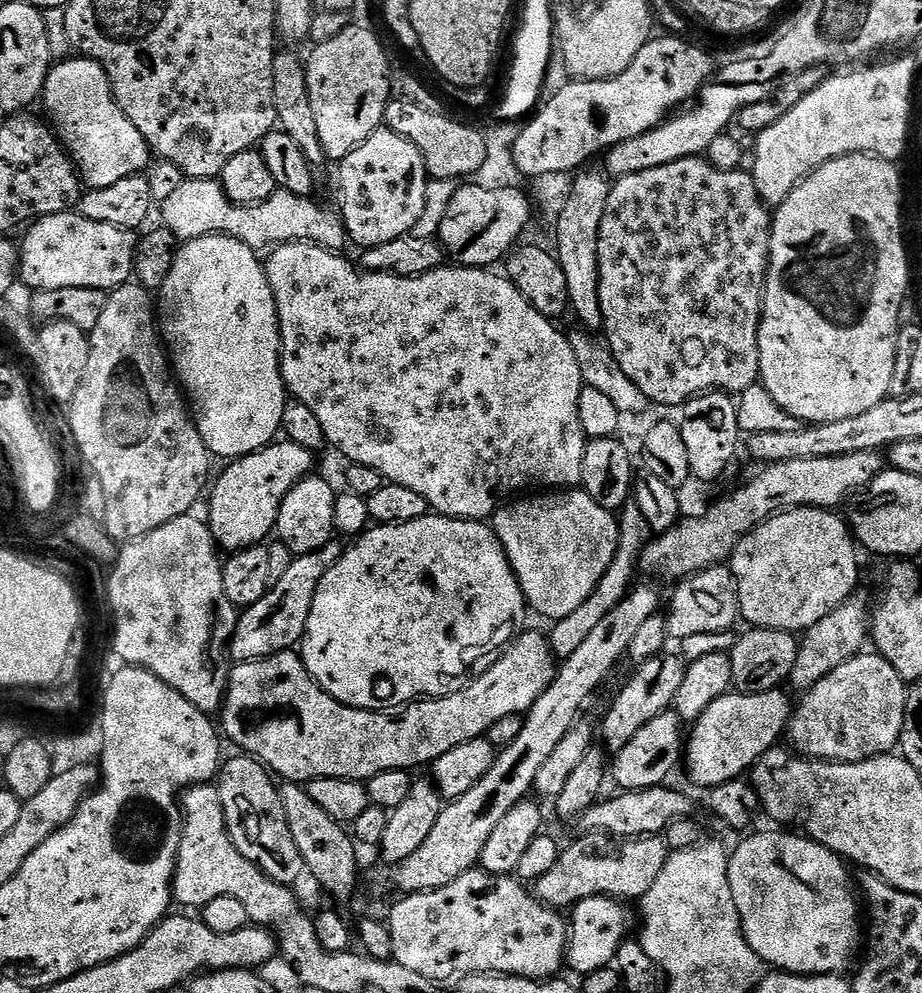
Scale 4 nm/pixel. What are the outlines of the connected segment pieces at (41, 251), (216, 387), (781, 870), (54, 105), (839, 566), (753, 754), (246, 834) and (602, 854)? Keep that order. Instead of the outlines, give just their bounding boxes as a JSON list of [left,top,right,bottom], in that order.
[[18,211,134,290],[158,234,286,458],[728,830,862,976],[42,58,150,188],[731,507,858,634],[686,690,794,790],[214,754,305,885],[534,832,670,910]]

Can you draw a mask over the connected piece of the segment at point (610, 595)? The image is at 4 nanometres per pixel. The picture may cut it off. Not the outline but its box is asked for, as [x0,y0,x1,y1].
[547,502,654,658]

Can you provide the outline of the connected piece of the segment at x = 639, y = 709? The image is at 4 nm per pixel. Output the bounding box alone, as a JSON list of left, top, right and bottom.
[598,654,686,754]

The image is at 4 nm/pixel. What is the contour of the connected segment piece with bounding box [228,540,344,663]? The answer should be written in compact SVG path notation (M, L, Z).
M330 540L315 552L301 553L292 558L288 568L280 578L264 592L263 596L252 603L249 608L243 609L236 628L230 634L229 655L235 663L244 663L248 660L259 660L264 656L272 656L276 652L285 651L292 636L296 640L303 637L306 618L309 616L313 594L316 592L317 582L324 576L330 566L336 564L344 546L341 541Z

